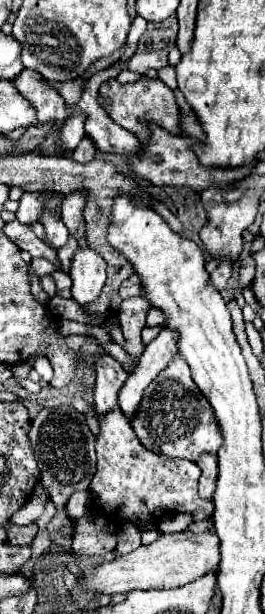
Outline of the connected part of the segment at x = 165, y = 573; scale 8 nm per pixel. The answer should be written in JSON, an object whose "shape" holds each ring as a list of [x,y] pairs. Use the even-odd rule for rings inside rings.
{"shape":[[[214,532],[202,534],[160,534],[160,538],[148,546],[140,546],[130,554],[122,554],[112,562],[98,564],[90,574],[84,574],[78,582],[94,594],[126,594],[130,590],[150,588],[176,588],[204,576],[210,570],[218,570],[220,540]]]}

